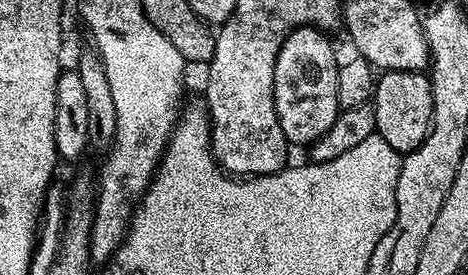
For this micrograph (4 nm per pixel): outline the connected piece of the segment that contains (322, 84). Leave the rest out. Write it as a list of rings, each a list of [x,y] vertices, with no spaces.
[[[300,26],[287,36],[281,46],[281,51],[275,64],[275,84],[273,85],[273,99],[275,112],[279,120],[279,128],[283,128],[286,142],[294,147],[309,148],[313,142],[319,140],[334,124],[339,113],[337,105],[337,68],[339,57],[329,43],[330,35],[326,31],[318,30],[316,26]]]

